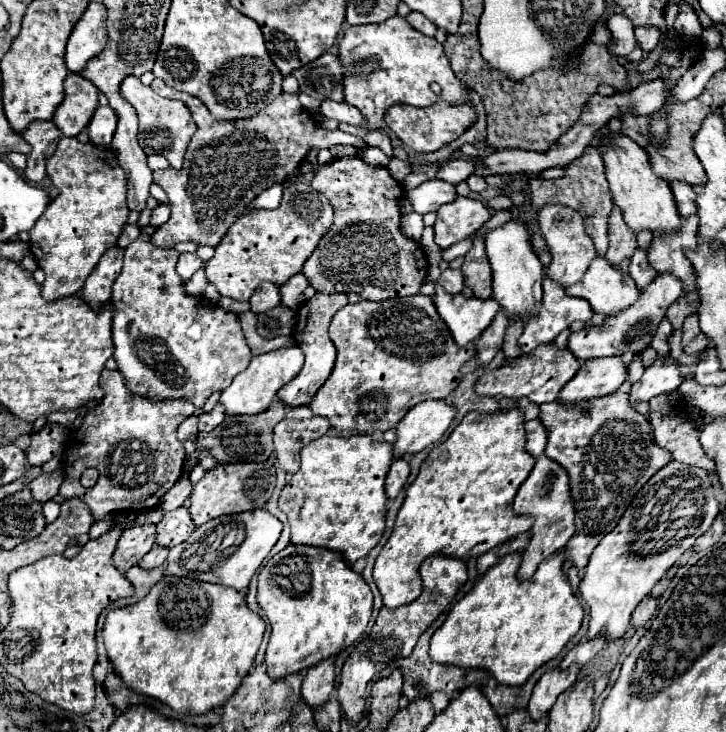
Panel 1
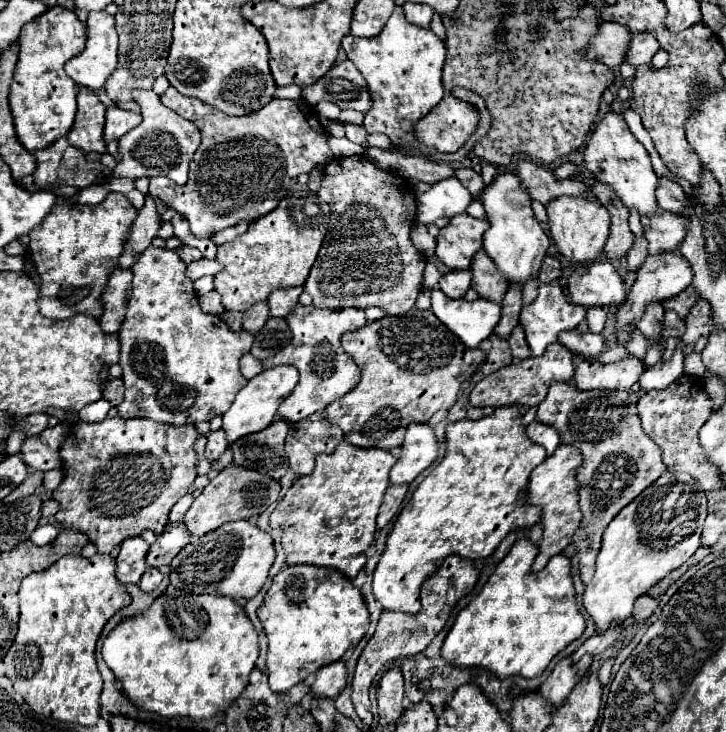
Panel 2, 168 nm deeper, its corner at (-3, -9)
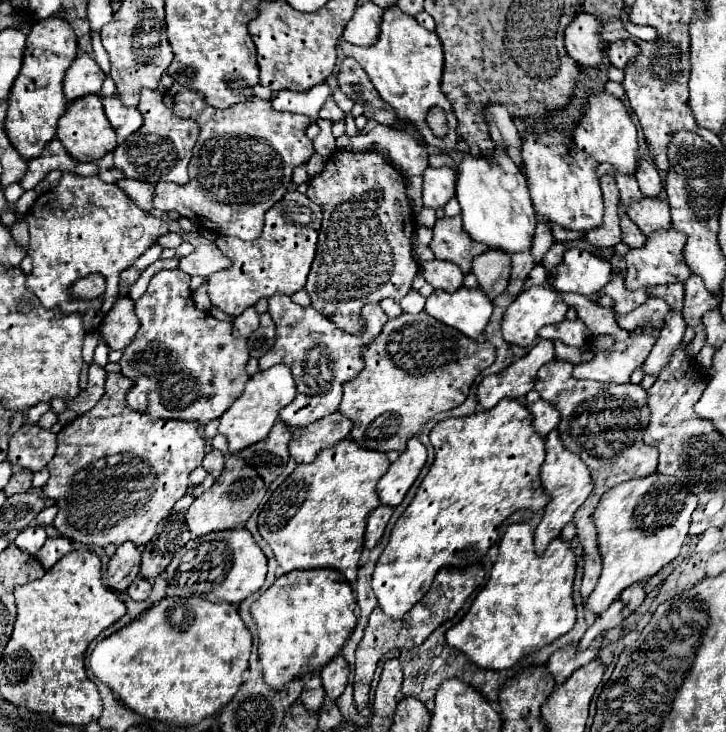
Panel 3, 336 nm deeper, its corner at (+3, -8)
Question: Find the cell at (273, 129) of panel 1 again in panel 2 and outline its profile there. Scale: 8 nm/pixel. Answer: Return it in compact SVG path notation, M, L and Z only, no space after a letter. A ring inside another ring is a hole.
M169 87L161 95L161 103L193 121L203 141L191 159L189 181L185 185L177 185L167 177L155 177L149 183L149 193L181 213L197 239L211 239L217 231L241 219L253 221L271 213L297 183L297 175L309 173L317 165L327 165L333 157L325 127L315 117L313 107L307 105L307 113L303 111L301 101L273 99L255 113L229 117Z

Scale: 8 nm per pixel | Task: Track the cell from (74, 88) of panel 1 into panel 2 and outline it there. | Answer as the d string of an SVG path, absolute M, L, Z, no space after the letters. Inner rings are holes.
M79 87L77 93L77 115L67 141L73 147L83 149L83 153L105 151L103 143L103 125L105 125L105 105L99 101L97 93L85 87Z

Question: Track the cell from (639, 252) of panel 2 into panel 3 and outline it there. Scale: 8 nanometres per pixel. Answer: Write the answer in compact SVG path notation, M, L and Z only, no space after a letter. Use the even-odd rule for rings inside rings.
M619 208L619 216L621 216L621 234L623 234L623 242L631 248L641 246L645 242L645 234L637 228L635 222L629 220L629 216L625 214L625 208Z

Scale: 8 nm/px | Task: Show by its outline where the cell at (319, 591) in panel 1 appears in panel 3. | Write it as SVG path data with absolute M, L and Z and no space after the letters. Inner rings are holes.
M335 568L293 570L277 578L253 604L251 614L259 630L259 662L265 682L283 688L293 678L321 670L335 658L351 636L355 616L355 596L349 582Z

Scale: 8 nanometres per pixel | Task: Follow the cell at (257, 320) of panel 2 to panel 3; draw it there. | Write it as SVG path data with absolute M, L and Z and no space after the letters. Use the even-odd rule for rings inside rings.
M247 308L241 316L235 318L233 322L233 334L239 336L251 336L255 332L255 328L259 328L259 314L255 308Z

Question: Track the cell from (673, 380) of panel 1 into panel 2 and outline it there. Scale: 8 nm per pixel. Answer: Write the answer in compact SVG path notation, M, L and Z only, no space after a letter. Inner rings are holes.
M681 343L677 345L675 353L673 353L673 359L669 363L663 363L659 361L655 367L647 367L643 373L641 373L641 387L645 391L653 391L653 389L667 389L673 381L677 381L681 375L683 375L683 351L681 351Z

